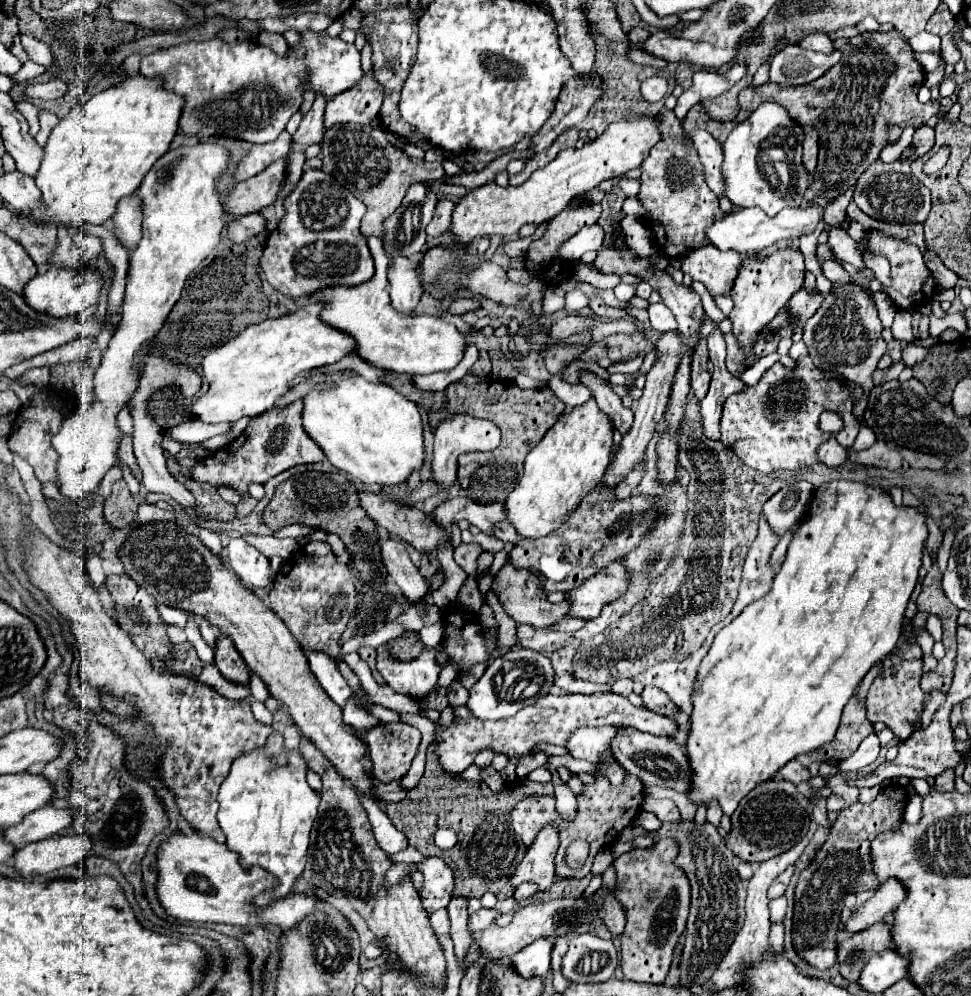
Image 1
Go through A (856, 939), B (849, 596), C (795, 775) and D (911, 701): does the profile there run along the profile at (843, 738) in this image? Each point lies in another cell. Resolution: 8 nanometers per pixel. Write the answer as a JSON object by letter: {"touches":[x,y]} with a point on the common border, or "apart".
{"A":"apart","B":{"touches":[817,748]},"C":{"touches":[801,764]},"D":{"touches":[866,712]}}

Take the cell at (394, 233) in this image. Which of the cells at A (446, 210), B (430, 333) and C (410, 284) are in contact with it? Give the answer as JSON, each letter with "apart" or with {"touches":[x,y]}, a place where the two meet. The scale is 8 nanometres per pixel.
{"A":{"touches":[430,221]},"B":{"touches":[383,249]},"C":{"touches":[403,256]}}

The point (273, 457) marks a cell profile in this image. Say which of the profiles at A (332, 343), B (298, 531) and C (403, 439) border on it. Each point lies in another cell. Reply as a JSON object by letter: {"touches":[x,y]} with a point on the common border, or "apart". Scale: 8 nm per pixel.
{"A":{"touches":[263,412]},"B":"apart","C":{"touches":[307,432]}}

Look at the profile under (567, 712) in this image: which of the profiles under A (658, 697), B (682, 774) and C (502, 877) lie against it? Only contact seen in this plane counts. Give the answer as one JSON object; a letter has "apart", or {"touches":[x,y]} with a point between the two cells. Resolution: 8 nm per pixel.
{"A":{"touches":[658,713]},"B":{"touches":[649,733]},"C":{"touches":[440,761]}}

